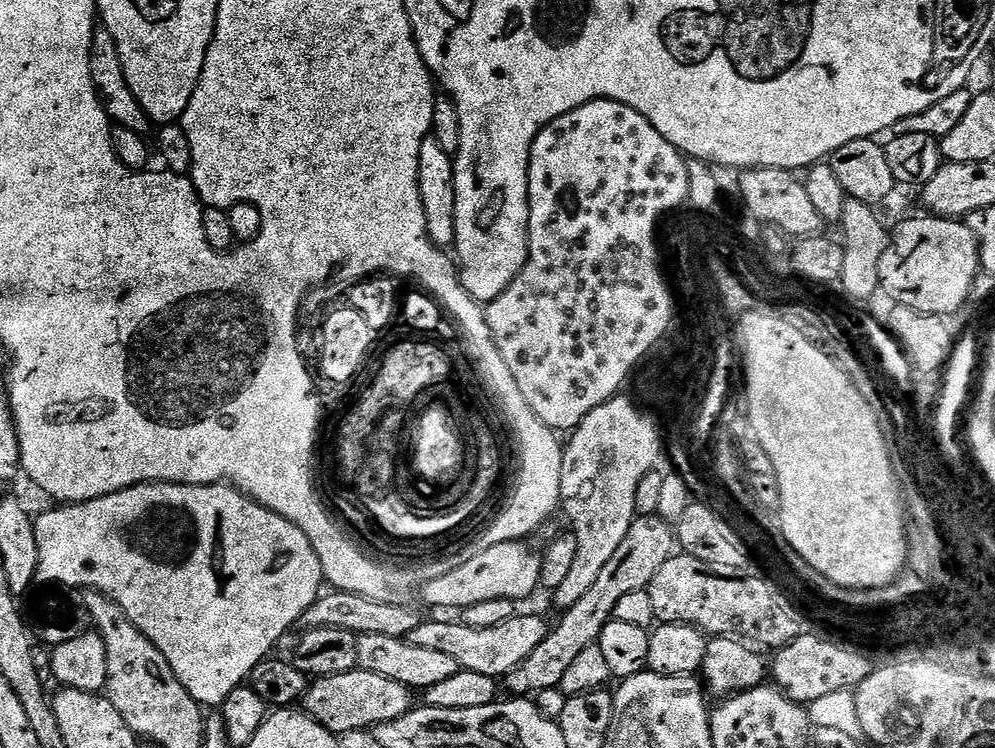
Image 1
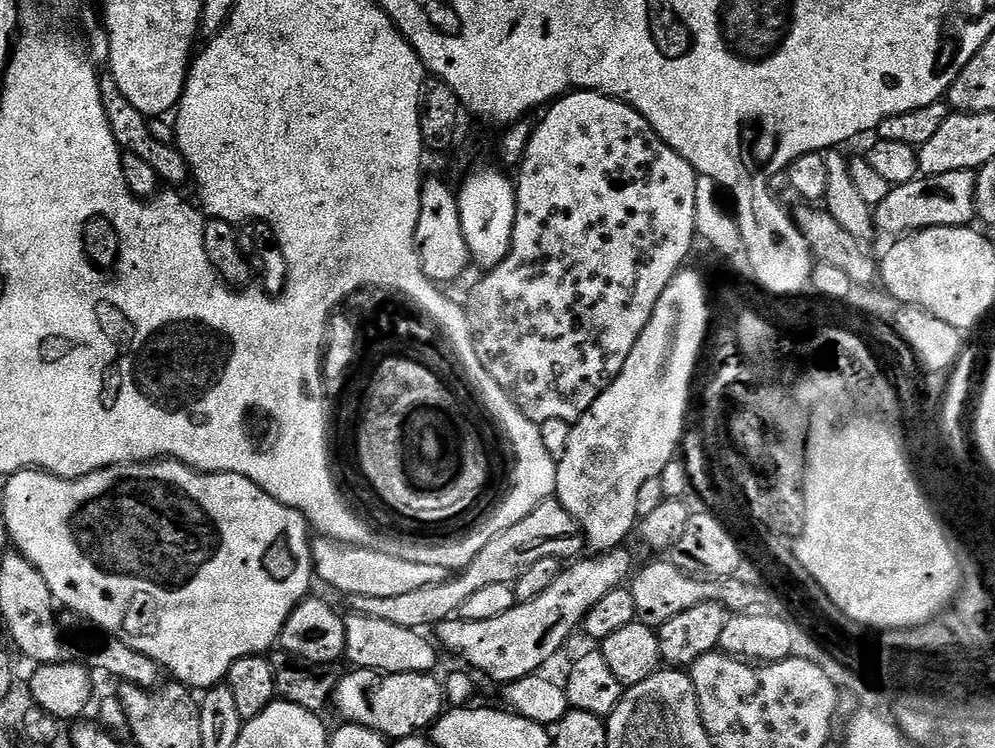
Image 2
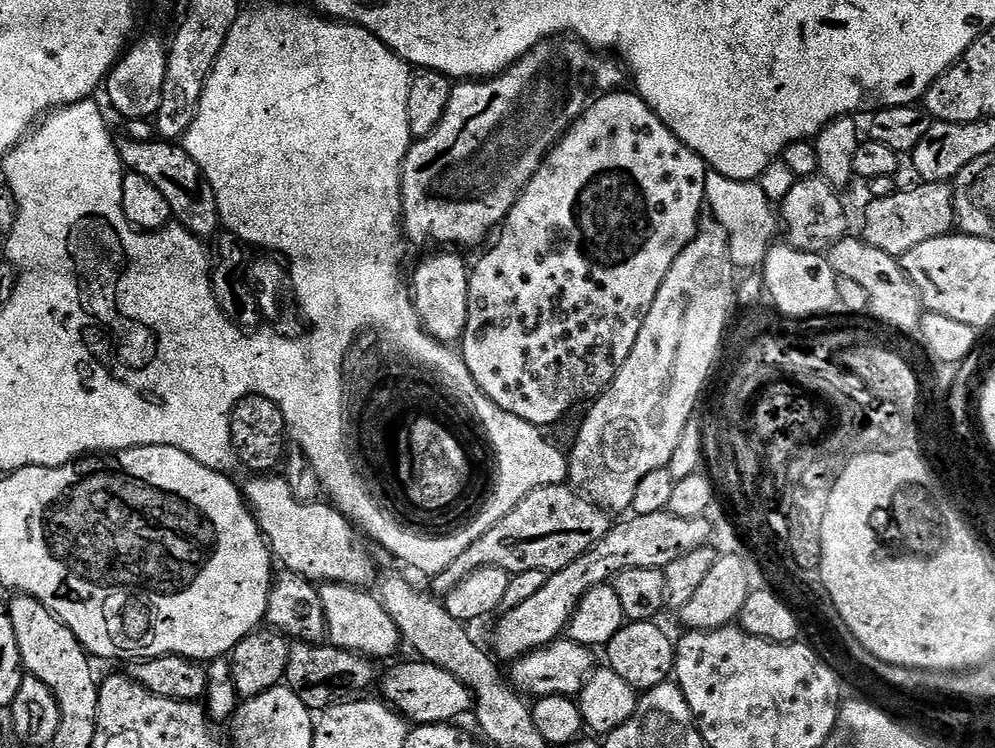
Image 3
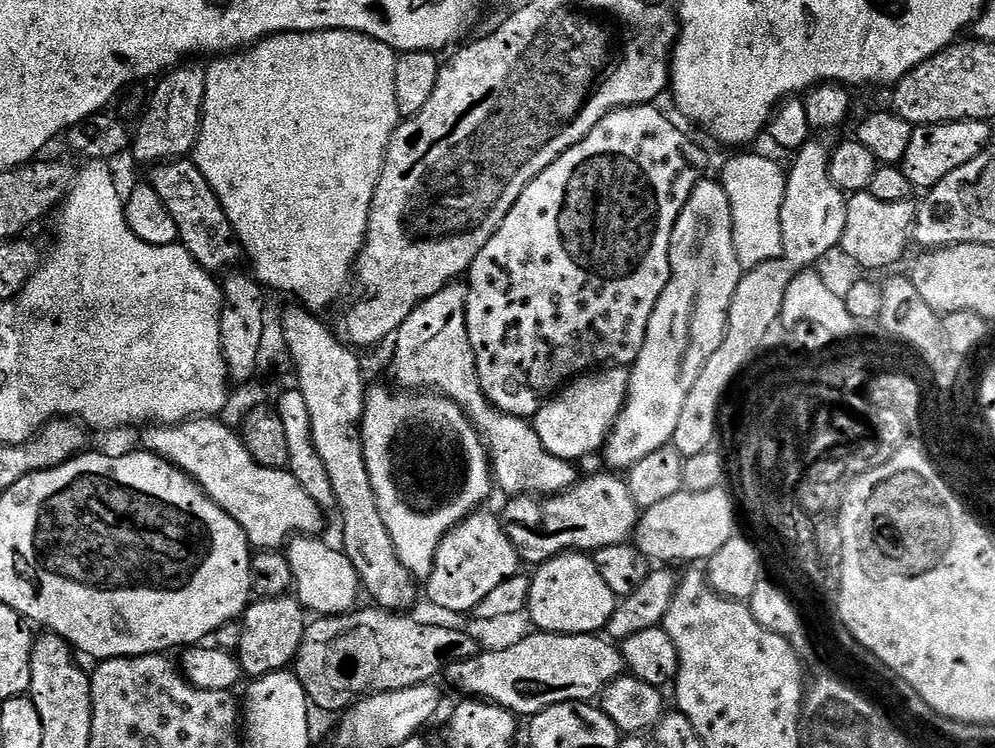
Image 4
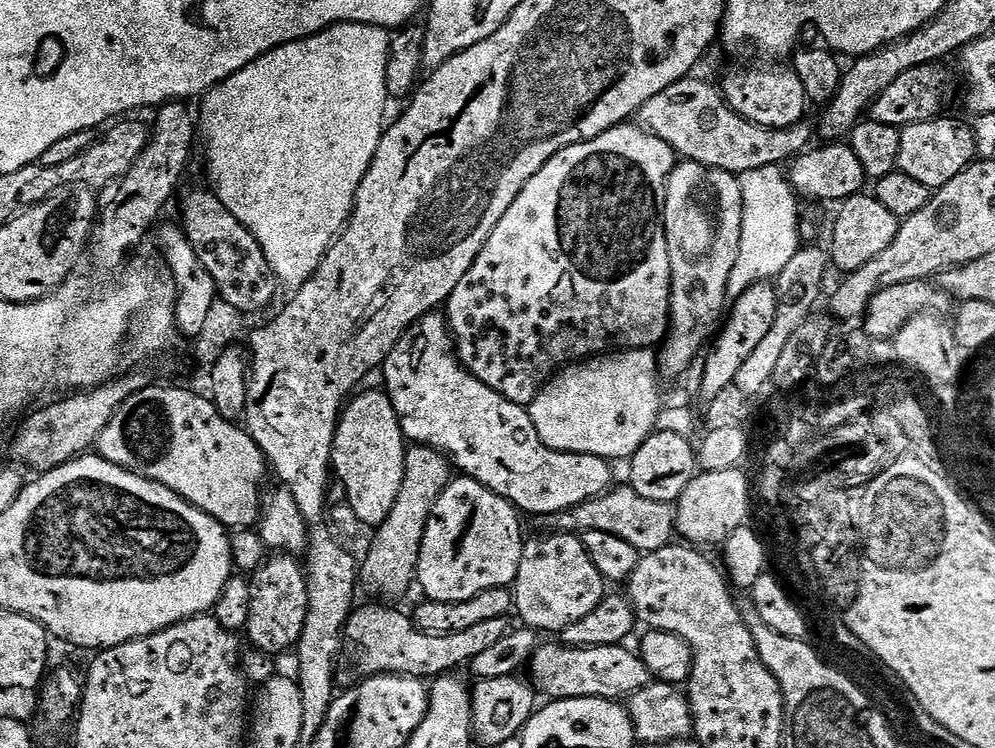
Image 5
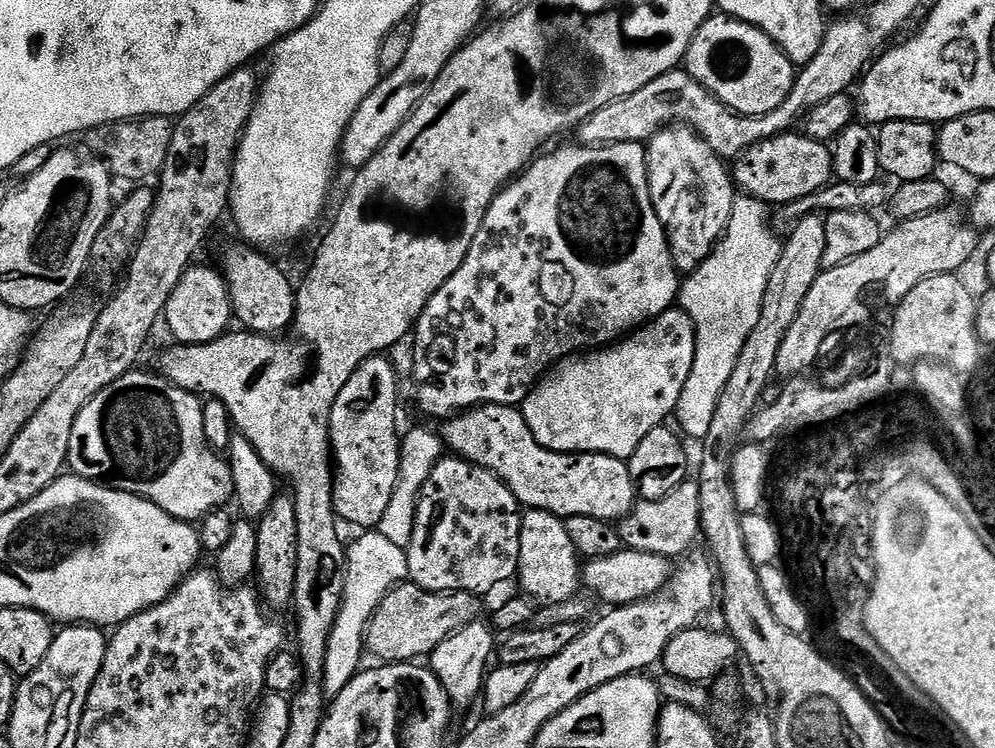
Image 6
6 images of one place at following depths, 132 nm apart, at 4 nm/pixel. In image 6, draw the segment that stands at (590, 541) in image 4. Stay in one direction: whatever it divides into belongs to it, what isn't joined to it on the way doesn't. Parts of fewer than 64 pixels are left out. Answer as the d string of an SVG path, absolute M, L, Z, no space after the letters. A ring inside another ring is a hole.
M689 478L661 500L640 500L629 516L619 521L621 541L639 552L649 552L669 558L683 557L688 547L701 535L700 485Z

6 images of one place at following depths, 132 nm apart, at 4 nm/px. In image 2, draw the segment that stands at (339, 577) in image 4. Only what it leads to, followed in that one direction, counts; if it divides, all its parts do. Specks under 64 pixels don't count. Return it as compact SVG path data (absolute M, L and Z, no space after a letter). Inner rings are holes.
M352 614L344 621L346 626L346 650L344 655L347 663L356 668L369 668L375 672L390 674L414 674L415 672L435 673L436 652L438 648L431 639L428 640L423 631L406 630L406 626L394 626L384 622L382 618L372 618Z

